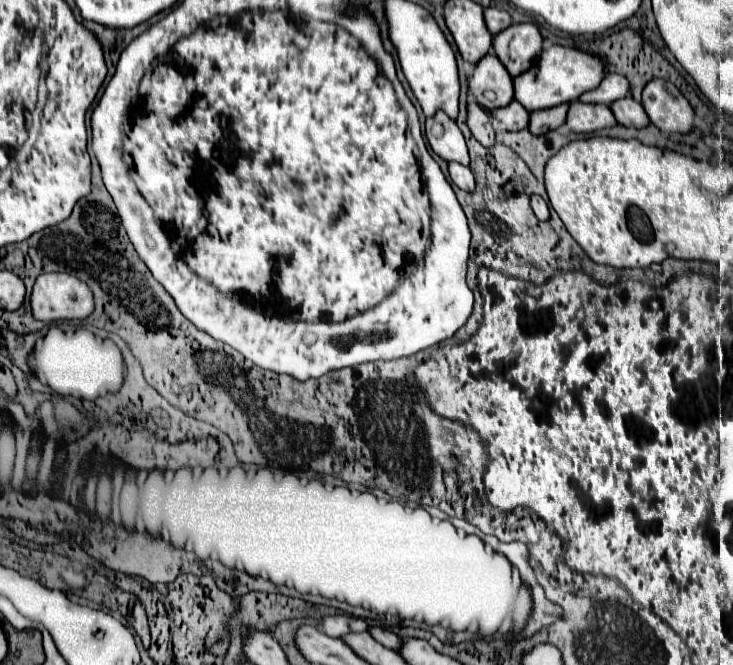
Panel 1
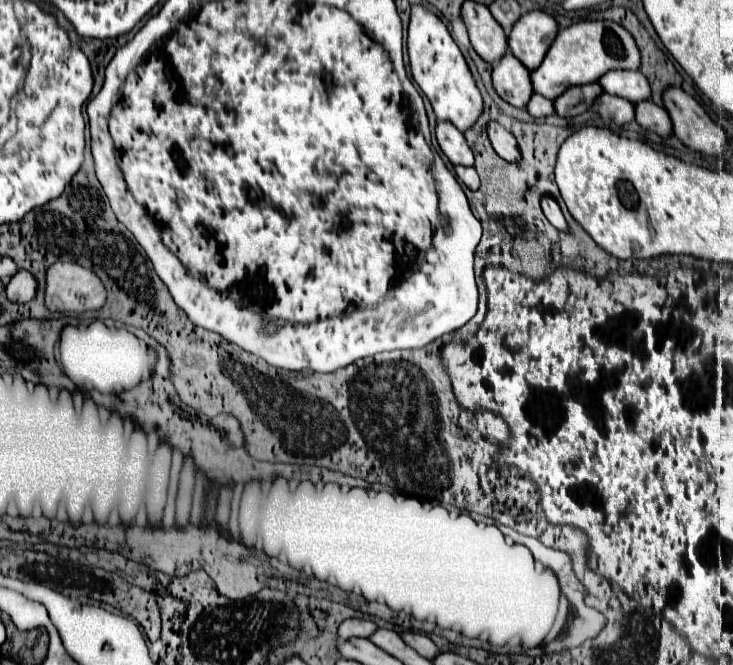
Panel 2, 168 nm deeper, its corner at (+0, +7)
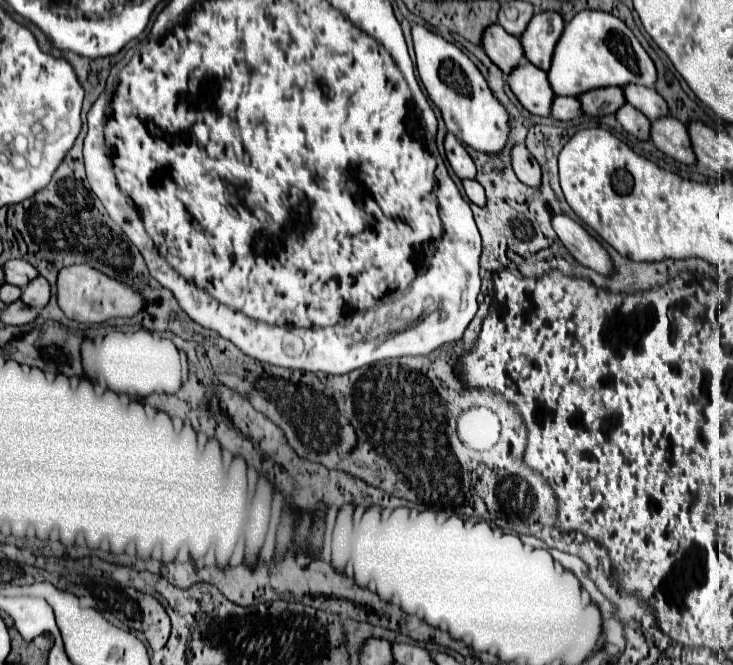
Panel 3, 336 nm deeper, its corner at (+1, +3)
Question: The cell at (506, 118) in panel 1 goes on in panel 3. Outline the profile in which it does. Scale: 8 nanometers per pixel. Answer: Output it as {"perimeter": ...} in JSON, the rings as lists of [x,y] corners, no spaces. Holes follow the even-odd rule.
{"perimeter":[[[558,96],[552,106],[552,116],[556,120],[574,120],[574,118],[582,116],[582,104],[578,98]]]}

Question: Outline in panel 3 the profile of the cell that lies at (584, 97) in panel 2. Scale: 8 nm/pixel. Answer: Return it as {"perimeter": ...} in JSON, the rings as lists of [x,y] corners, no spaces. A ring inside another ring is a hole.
{"perimeter":[[[598,88],[582,94],[580,102],[584,102],[586,114],[598,116],[598,114],[616,114],[618,108],[626,104],[626,98],[622,88]]]}

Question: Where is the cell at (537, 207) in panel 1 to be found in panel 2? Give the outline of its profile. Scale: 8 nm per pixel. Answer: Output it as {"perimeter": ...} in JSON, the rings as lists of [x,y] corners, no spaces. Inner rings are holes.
{"perimeter":[[[543,196],[543,198],[541,198],[541,208],[543,208],[545,218],[547,218],[557,230],[567,232],[567,222],[565,222],[565,218],[563,218],[563,214],[561,214],[561,208],[559,208],[559,204],[557,204],[551,196]]]}

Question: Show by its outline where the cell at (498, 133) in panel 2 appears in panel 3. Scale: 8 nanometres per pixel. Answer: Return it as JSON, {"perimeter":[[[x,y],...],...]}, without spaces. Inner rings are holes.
{"perimeter":[[[516,144],[512,148],[512,166],[516,176],[530,188],[540,188],[542,182],[542,170],[540,164],[534,160],[534,156],[526,150],[524,144]]]}

